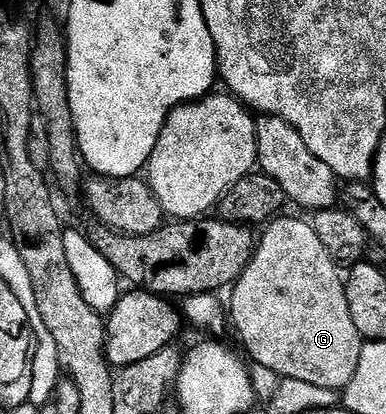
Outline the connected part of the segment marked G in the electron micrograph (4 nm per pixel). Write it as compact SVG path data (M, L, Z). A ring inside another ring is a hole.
M310 222L303 223L283 223L279 227L279 239L258 240L255 256L249 261L245 273L230 288L231 307L229 303L229 319L233 324L235 322L235 331L239 334L239 339L243 342L243 347L256 360L258 366L269 369L280 377L287 379L293 378L295 381L305 381L306 384L320 386L321 389L331 389L342 392L343 388L353 381L353 373L357 373L357 361L361 361L361 349L365 342L361 333L357 333L357 325L353 325L353 313L349 313L349 301L347 300L347 289L344 276L339 276L340 268L334 259L331 258L329 249L321 245L321 240L317 238L317 233L312 229Z

